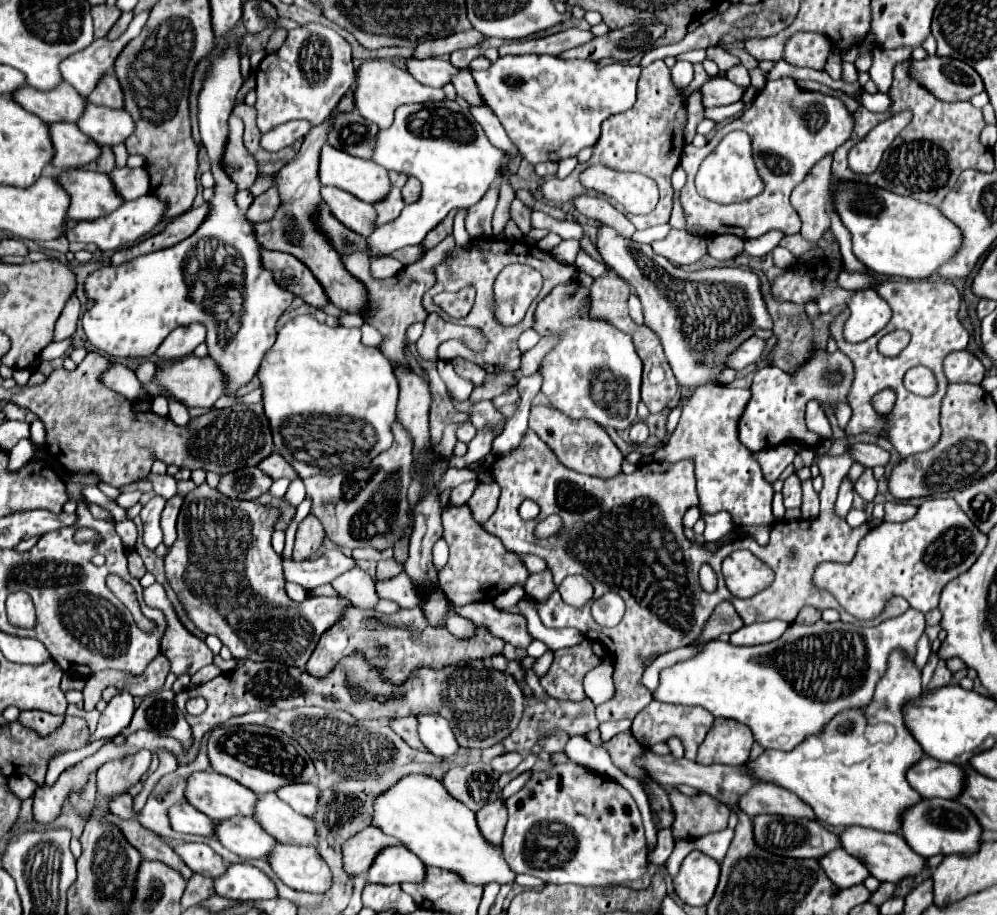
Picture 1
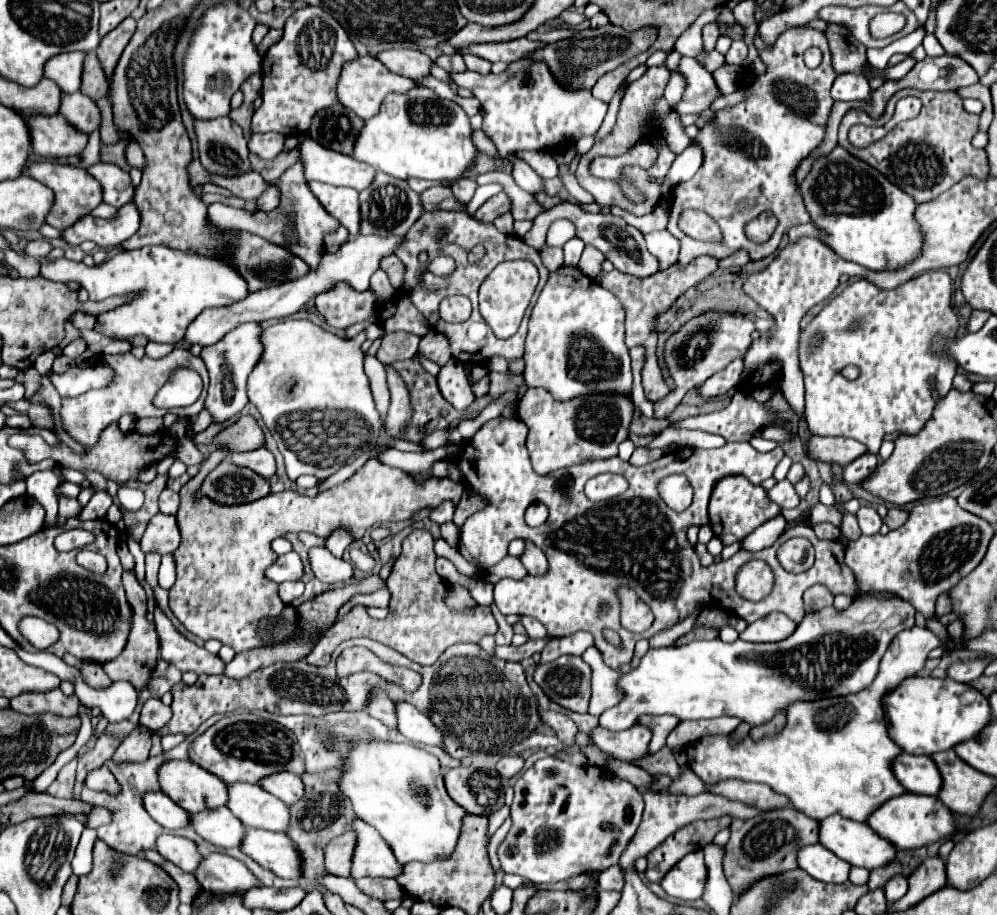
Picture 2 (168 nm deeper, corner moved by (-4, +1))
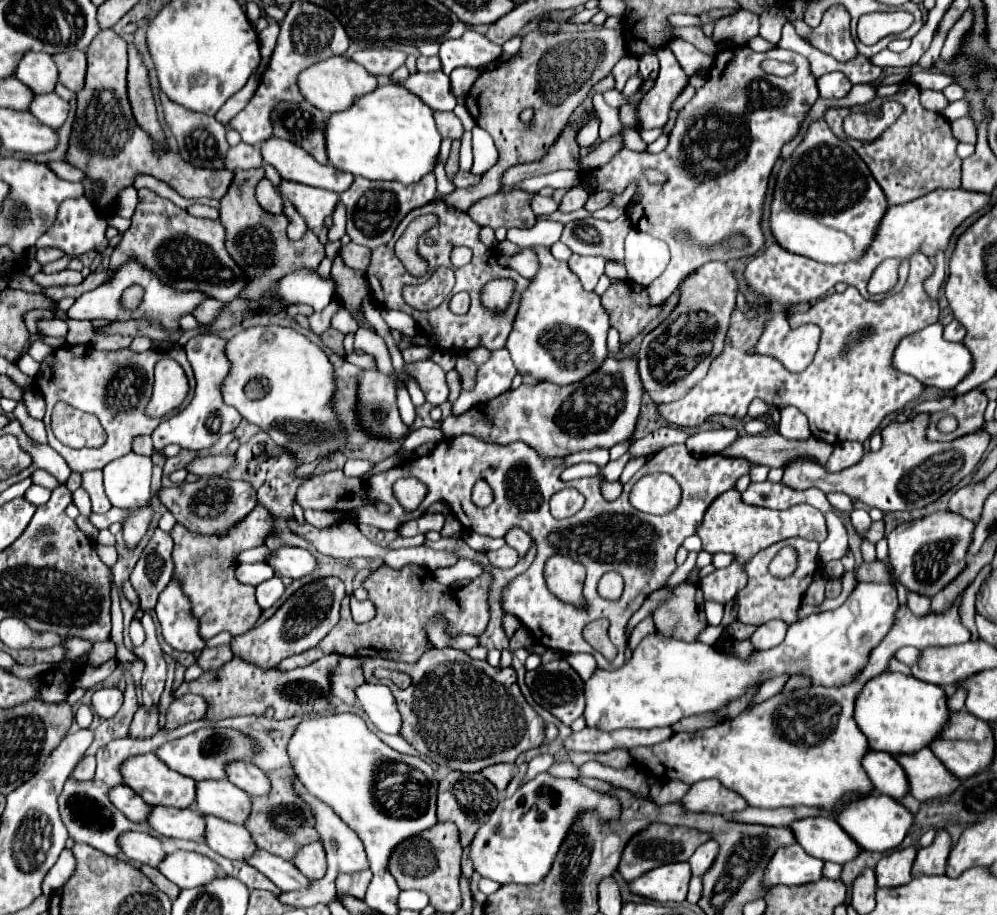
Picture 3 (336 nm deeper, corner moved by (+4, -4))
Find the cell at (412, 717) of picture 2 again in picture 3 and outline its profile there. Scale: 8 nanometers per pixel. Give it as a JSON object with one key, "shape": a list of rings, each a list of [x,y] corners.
{"shape":[[[362,684],[356,688],[358,702],[374,726],[386,734],[400,734],[402,716],[398,712],[396,700],[388,686],[384,684]]]}

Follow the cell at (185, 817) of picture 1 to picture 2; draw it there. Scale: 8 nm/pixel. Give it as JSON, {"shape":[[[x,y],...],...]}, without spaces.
{"shape":[[[160,791],[144,793],[144,809],[148,815],[166,829],[182,829],[188,827],[188,813],[180,809],[168,795]]]}

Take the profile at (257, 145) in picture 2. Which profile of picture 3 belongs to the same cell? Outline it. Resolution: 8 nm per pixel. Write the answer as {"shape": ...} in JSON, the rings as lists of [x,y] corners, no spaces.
{"shape":[[[240,142],[238,146],[234,146],[234,148],[228,150],[226,168],[228,170],[250,170],[250,168],[260,168],[262,162],[264,160],[262,160],[260,148]]]}

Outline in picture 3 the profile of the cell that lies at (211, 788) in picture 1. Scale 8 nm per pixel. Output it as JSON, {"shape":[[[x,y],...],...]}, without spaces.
{"shape":[[[144,754],[144,756],[130,758],[122,766],[122,774],[124,774],[126,786],[130,786],[136,794],[140,794],[152,806],[190,808],[196,800],[196,782],[188,776],[182,776],[182,774],[170,770],[156,754]]]}

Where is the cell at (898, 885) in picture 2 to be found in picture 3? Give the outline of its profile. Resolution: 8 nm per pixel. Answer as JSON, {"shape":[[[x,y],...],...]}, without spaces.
{"shape":[[[904,848],[904,850],[894,850],[892,854],[884,856],[878,866],[876,866],[876,882],[880,888],[896,888],[904,886],[912,880],[910,868],[916,858],[916,850]]]}

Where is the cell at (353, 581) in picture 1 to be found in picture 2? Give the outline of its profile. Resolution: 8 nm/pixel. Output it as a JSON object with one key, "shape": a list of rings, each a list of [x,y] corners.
{"shape":[[[312,547],[308,551],[308,561],[314,575],[328,585],[340,587],[352,581],[352,565],[344,559],[332,557],[326,547]]]}

